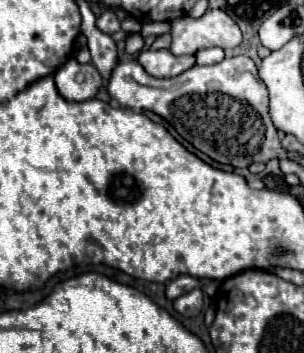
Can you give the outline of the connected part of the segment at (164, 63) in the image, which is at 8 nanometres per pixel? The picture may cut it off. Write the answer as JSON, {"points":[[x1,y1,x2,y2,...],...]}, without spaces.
{"points":[[144,49,144,51,140,51,138,61,154,77,174,77,174,75,180,75,182,71,186,71,186,69,196,65,196,57,194,55,176,57,168,49,158,49,158,51]]}

